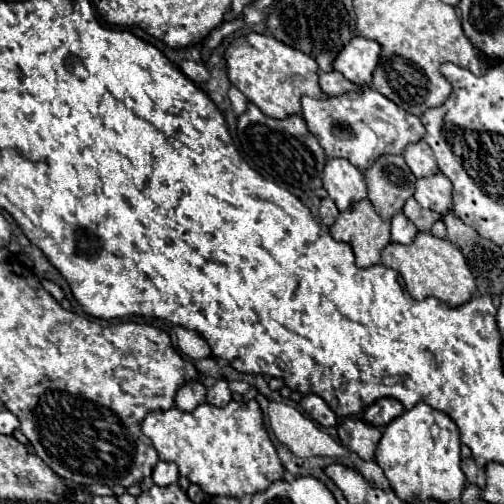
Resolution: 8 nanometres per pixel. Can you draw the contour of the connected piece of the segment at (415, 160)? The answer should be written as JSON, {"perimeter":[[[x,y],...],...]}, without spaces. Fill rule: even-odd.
{"perimeter":[[[425,142],[409,144],[409,148],[405,150],[405,162],[411,168],[411,172],[413,172],[415,178],[433,176],[433,174],[439,172],[435,156],[433,156],[433,150]]]}

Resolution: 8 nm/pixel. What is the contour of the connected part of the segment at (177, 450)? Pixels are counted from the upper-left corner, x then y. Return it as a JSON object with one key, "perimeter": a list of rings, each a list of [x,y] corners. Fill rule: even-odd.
{"perimeter":[[[231,400],[223,408],[201,404],[193,412],[181,412],[177,408],[151,412],[143,420],[141,430],[151,438],[161,460],[175,462],[179,474],[209,496],[253,496],[273,482],[283,480],[283,464],[265,432],[263,414],[255,400]]]}

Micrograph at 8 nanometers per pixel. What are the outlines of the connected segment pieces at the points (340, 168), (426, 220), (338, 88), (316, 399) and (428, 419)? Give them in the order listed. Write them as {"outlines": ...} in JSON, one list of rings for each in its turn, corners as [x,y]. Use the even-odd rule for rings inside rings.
{"outlines":[[[[329,158],[323,172],[323,188],[329,192],[329,198],[343,212],[351,204],[367,198],[367,186],[363,174],[349,162],[341,158]]],[[[409,198],[409,200],[405,202],[403,214],[419,228],[419,232],[429,232],[429,228],[441,218],[437,212],[431,212],[431,210],[421,208],[415,198]]],[[[329,72],[329,74],[321,74],[319,76],[319,84],[323,88],[323,92],[327,92],[329,96],[341,96],[345,92],[353,92],[353,90],[361,90],[367,88],[369,84],[357,84],[347,80],[341,72]]],[[[307,394],[307,396],[301,400],[301,406],[303,406],[303,410],[305,410],[317,424],[321,424],[321,426],[325,426],[325,428],[337,424],[335,412],[327,406],[327,402],[325,402],[321,396],[317,396],[317,394]]],[[[417,402],[411,410],[385,426],[383,438],[377,444],[375,462],[387,476],[391,490],[405,502],[425,502],[429,498],[459,502],[467,482],[461,472],[459,446],[461,440],[455,422],[445,412],[439,412],[425,402]]]]}

